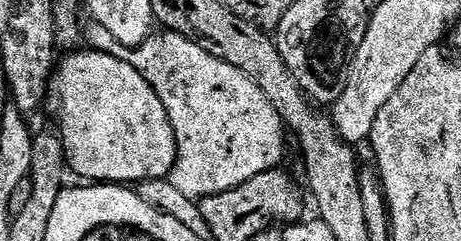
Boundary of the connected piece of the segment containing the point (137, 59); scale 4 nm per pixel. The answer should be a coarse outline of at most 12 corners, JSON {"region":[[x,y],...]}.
{"region":[[167,30],[86,40],[162,98],[171,182],[237,188],[281,167],[286,125],[242,70]]}

